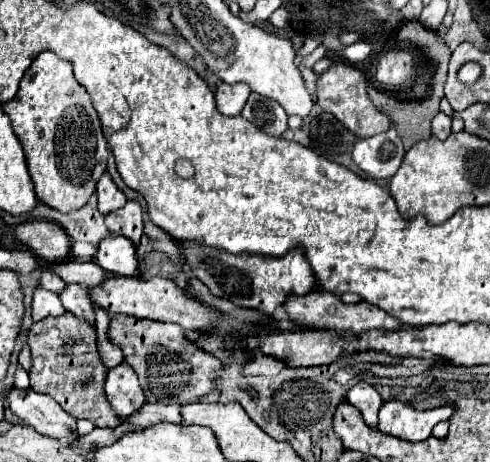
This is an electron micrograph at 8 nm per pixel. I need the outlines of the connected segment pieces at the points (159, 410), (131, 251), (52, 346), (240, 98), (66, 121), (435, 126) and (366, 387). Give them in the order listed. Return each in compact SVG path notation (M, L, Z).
M146 402L140 412L122 418L122 424L132 424L132 426L148 426L156 422L172 422L180 424L180 410L176 406L164 406L164 404L150 404Z
M110 236L100 242L96 264L102 266L104 270L110 270L116 276L130 276L130 278L140 276L140 260L136 246L122 236Z
M64 312L62 316L34 322L28 332L28 346L32 352L32 370L28 372L32 390L52 396L74 418L88 418L100 428L118 426L120 418L104 398L108 368L98 352L96 328L88 320L78 320L74 314Z
M218 84L216 92L216 106L224 116L238 116L246 98L250 96L250 88L246 84Z
M42 52L30 68L24 72L20 82L18 94L4 104L4 112L12 120L12 128L24 148L28 170L36 188L36 196L50 208L58 212L72 212L82 208L92 192L100 176L106 172L106 158L108 158L108 142L100 128L100 118L92 106L92 100L86 90L76 82L72 72L72 62L58 58L52 52Z
M438 112L436 116L434 116L434 120L432 120L432 134L436 136L436 138L440 138L440 140L446 140L448 138L448 134L450 134L450 116L448 114L442 114L442 112Z
M358 382L356 386L350 388L346 400L360 410L360 414L362 414L362 418L368 426L376 428L378 406L382 404L382 398L380 398L380 394L376 392L374 386L370 386L368 382Z

